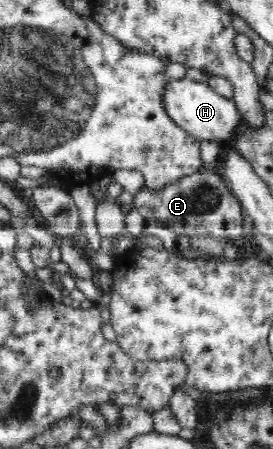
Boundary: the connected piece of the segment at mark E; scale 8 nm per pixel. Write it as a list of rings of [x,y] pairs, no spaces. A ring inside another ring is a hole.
[[[204,167],[188,177],[168,183],[162,189],[140,189],[133,199],[134,207],[147,224],[168,227],[174,233],[188,237],[218,237],[227,242],[245,236],[241,202],[232,193],[231,186],[217,171],[210,173]]]

